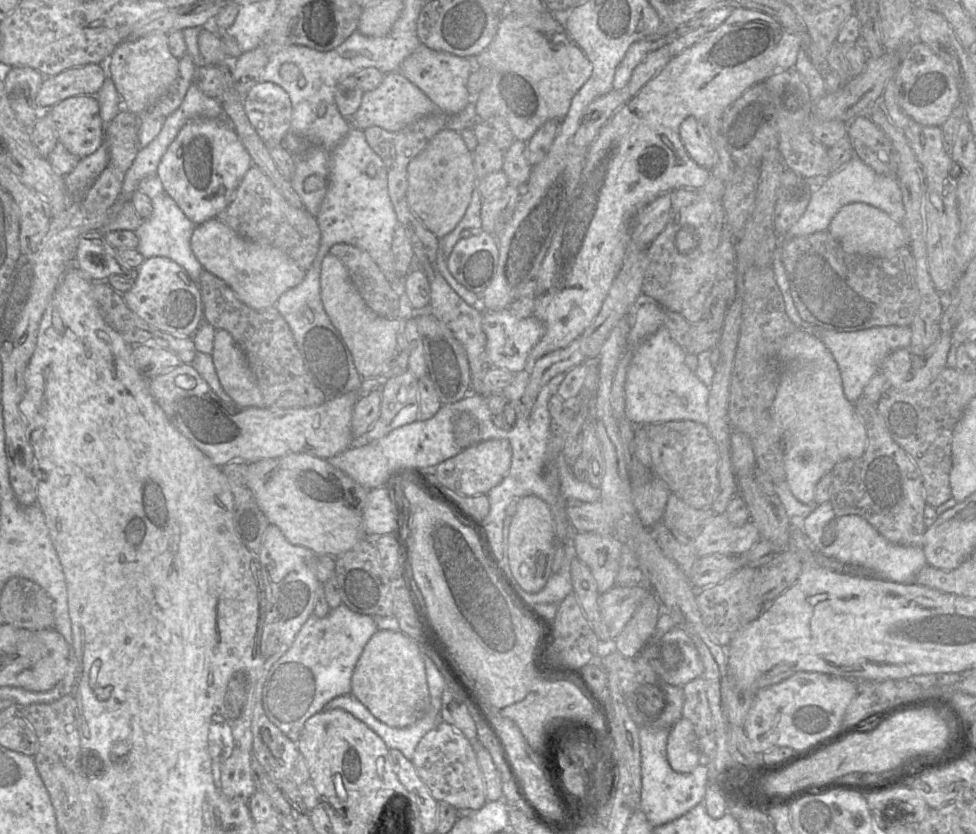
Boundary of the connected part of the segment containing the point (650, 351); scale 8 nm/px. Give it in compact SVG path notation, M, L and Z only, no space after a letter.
M664 326L636 348L627 371L624 392L626 416L634 425L675 420L707 424L710 388L687 367L685 356L686 350L672 339Z

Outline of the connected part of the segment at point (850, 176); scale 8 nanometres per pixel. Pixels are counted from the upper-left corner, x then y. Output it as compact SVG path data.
M858 155L844 164L839 170L833 171L826 179L817 179L818 183L812 193L809 204L799 220L788 229L782 239L791 239L798 236L810 235L828 229L831 220L839 209L845 205L861 202L874 206L892 219L904 226L905 208L902 191L895 177L877 174L867 166Z

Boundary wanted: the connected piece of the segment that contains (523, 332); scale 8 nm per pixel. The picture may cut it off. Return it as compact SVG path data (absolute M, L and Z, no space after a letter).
M510 310L483 311L482 328L486 335L486 358L491 367L512 373L526 370L531 350L544 333L543 323L534 315L527 318L515 316Z

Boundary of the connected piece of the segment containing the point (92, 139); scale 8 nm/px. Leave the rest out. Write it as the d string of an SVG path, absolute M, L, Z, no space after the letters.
M97 94L66 98L47 111L55 124L57 140L80 160L102 144L104 125Z

